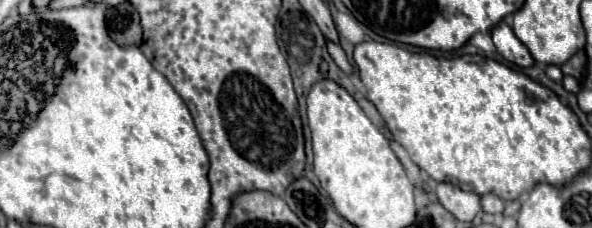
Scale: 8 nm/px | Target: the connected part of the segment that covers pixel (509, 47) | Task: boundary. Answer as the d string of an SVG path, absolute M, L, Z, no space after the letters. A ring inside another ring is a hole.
M500 23L492 29L492 41L494 41L498 53L506 61L510 61L518 67L532 67L534 65L530 51L520 43L520 39L516 39L516 35L512 33L512 29L506 23Z

